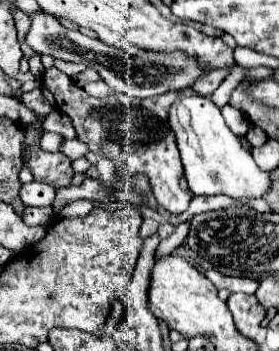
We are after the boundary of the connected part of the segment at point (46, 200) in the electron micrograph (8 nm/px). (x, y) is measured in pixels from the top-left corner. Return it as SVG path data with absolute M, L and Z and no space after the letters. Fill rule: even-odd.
M29 182L21 188L21 200L25 206L51 206L55 200L55 186L45 182Z

